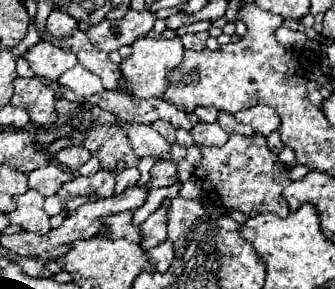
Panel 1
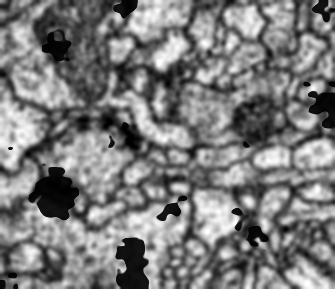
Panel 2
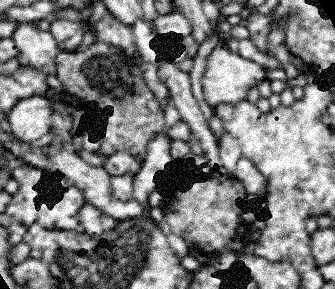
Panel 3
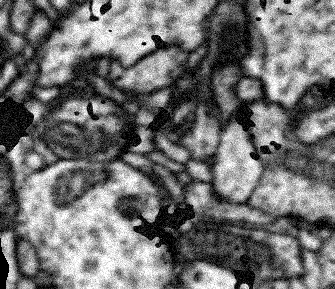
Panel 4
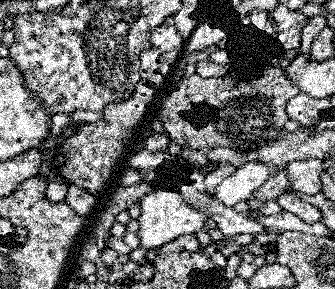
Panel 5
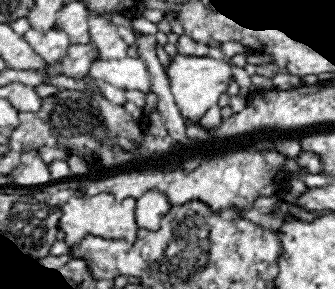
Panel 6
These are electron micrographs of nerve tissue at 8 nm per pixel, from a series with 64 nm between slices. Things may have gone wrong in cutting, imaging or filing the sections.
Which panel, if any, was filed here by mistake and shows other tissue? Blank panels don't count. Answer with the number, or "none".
4

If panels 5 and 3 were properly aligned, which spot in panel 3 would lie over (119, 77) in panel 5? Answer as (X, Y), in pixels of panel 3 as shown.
(129, 241)

